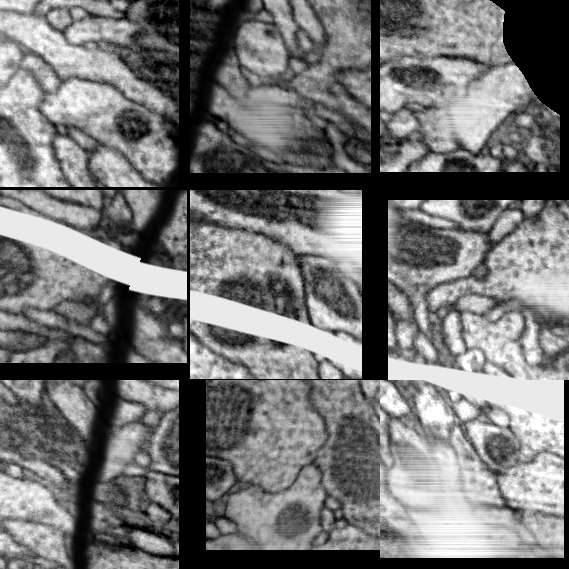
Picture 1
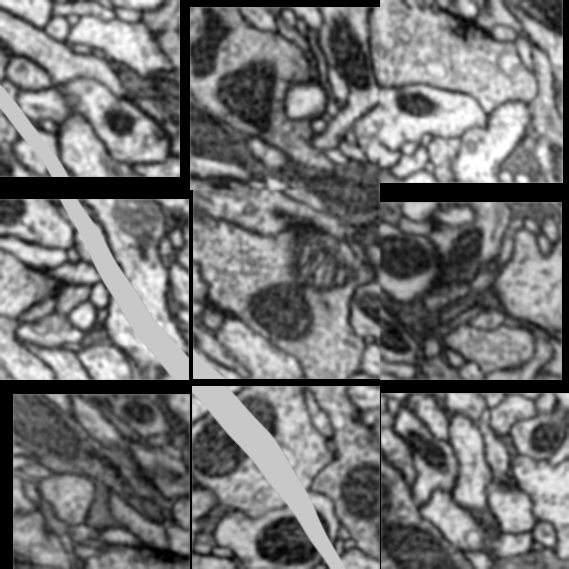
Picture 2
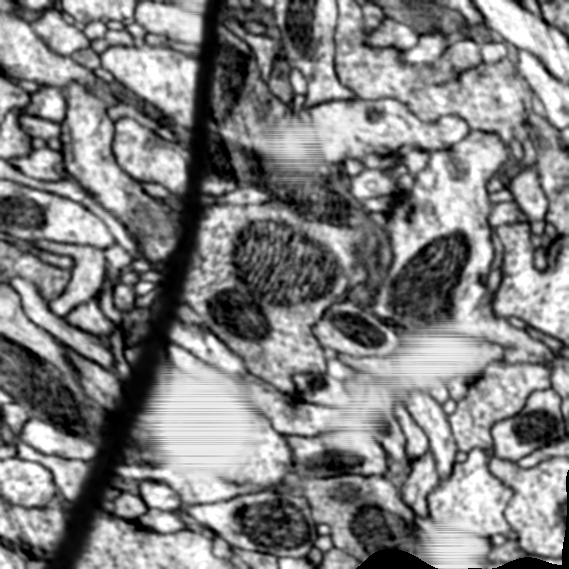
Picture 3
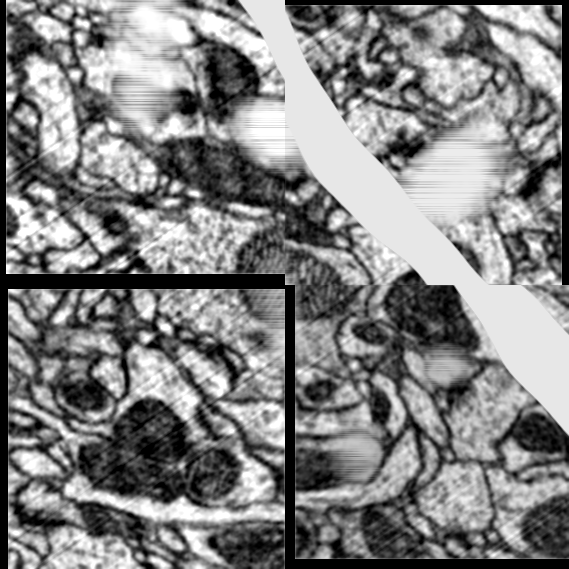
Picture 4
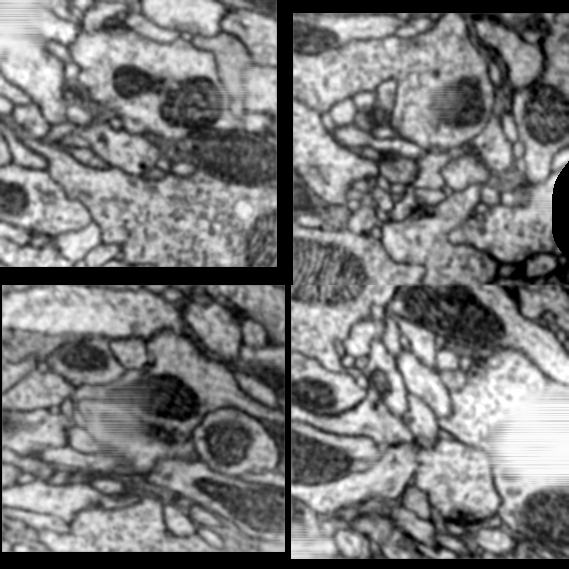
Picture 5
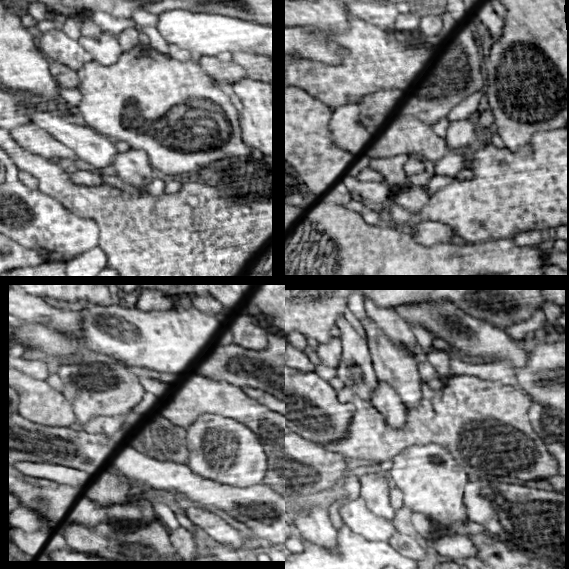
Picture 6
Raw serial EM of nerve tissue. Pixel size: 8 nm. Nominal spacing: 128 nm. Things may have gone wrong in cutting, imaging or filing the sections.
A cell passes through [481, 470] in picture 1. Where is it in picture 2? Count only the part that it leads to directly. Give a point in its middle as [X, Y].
[498, 455]

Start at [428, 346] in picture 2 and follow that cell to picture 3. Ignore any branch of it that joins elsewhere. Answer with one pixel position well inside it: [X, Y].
[527, 193]

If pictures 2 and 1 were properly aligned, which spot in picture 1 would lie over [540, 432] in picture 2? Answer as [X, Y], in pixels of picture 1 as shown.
[501, 437]

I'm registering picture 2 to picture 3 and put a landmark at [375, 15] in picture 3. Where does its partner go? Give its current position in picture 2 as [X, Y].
[406, 8]

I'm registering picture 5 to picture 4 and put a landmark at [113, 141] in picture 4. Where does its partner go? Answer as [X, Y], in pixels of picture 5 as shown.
[118, 122]

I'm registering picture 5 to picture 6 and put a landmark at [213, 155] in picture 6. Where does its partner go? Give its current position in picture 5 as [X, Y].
[208, 138]

